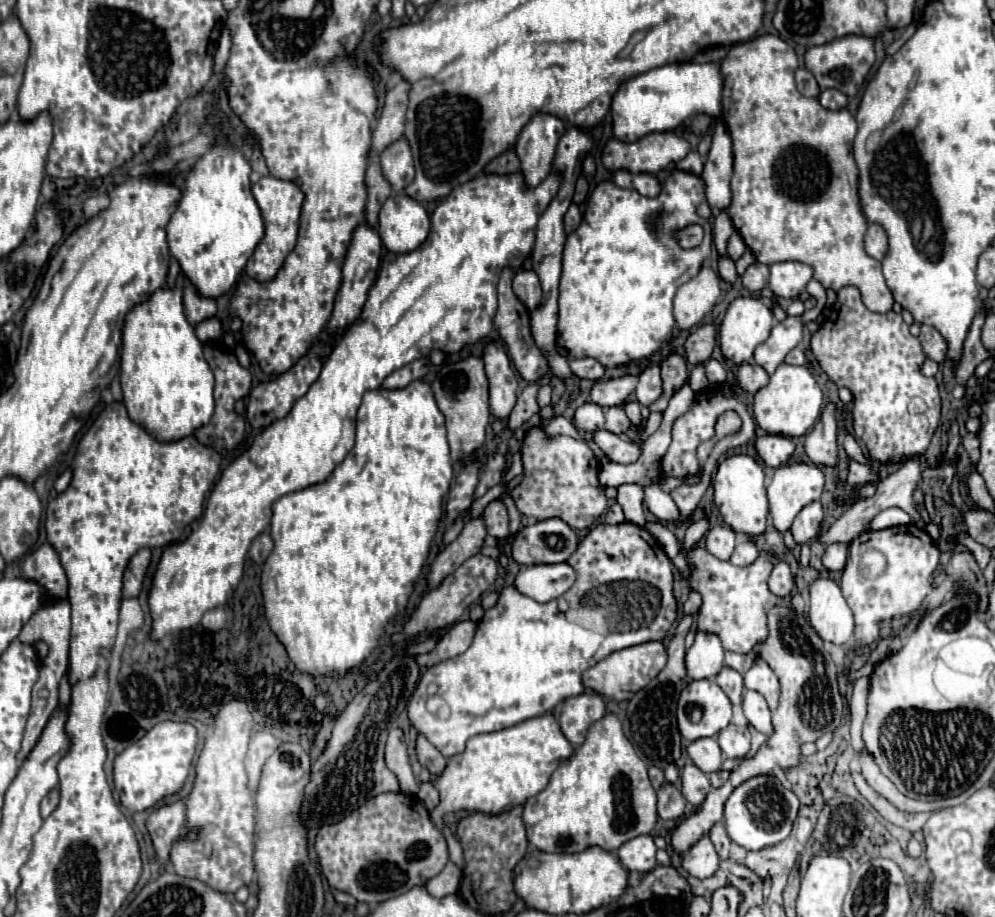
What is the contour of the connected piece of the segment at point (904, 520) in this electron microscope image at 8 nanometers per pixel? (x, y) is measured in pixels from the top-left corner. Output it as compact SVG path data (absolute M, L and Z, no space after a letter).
M902 508L898 510L882 510L880 514L876 514L870 522L872 530L884 530L884 528L892 528L892 526L902 526L902 524L910 524L912 518L908 512L904 512Z

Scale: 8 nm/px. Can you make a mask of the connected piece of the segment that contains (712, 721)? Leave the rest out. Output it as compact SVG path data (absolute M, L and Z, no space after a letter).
M696 680L696 682L690 682L682 690L682 694L678 698L676 718L678 718L680 734L682 734L682 738L686 742L694 742L698 738L712 738L730 724L732 704L730 704L728 696L722 692L722 688L714 680Z

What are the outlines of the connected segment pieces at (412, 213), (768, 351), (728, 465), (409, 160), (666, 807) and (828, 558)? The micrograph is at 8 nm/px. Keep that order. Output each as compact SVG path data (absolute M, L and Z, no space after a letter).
M406 194L390 196L378 222L378 234L390 252L416 250L428 236L430 218L424 206Z
M788 316L786 320L778 322L770 338L760 344L754 352L754 360L758 366L762 366L768 374L772 374L786 358L786 354L802 340L802 318Z
M730 456L726 458L716 472L714 478L714 502L726 526L730 526L738 534L746 534L756 540L766 530L768 520L768 498L764 488L764 472L762 466L750 456Z
M406 138L392 142L380 156L380 166L394 190L406 188L414 180L414 158Z
M664 784L658 790L658 816L662 820L678 820L684 814L684 798L674 784Z
M832 544L826 548L826 554L822 556L822 564L826 570L842 570L846 564L846 552L848 544Z

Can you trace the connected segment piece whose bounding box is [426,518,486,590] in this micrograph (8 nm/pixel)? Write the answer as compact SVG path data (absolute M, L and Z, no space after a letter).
M472 518L464 524L464 530L460 532L460 536L448 544L438 556L436 560L430 564L430 572L426 574L426 586L428 590L434 590L442 584L442 580L446 576L450 576L464 560L468 560L470 556L478 554L482 542L486 536L486 528L484 528L484 520L482 518Z

